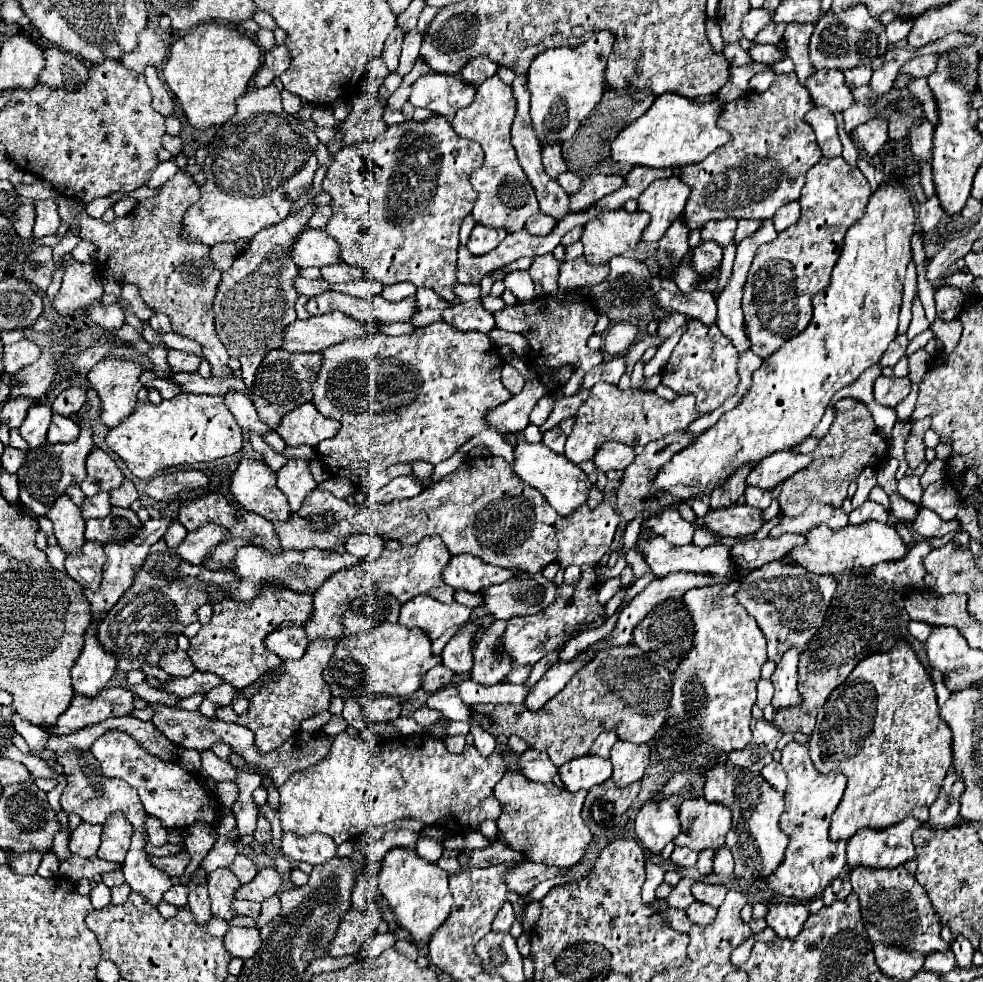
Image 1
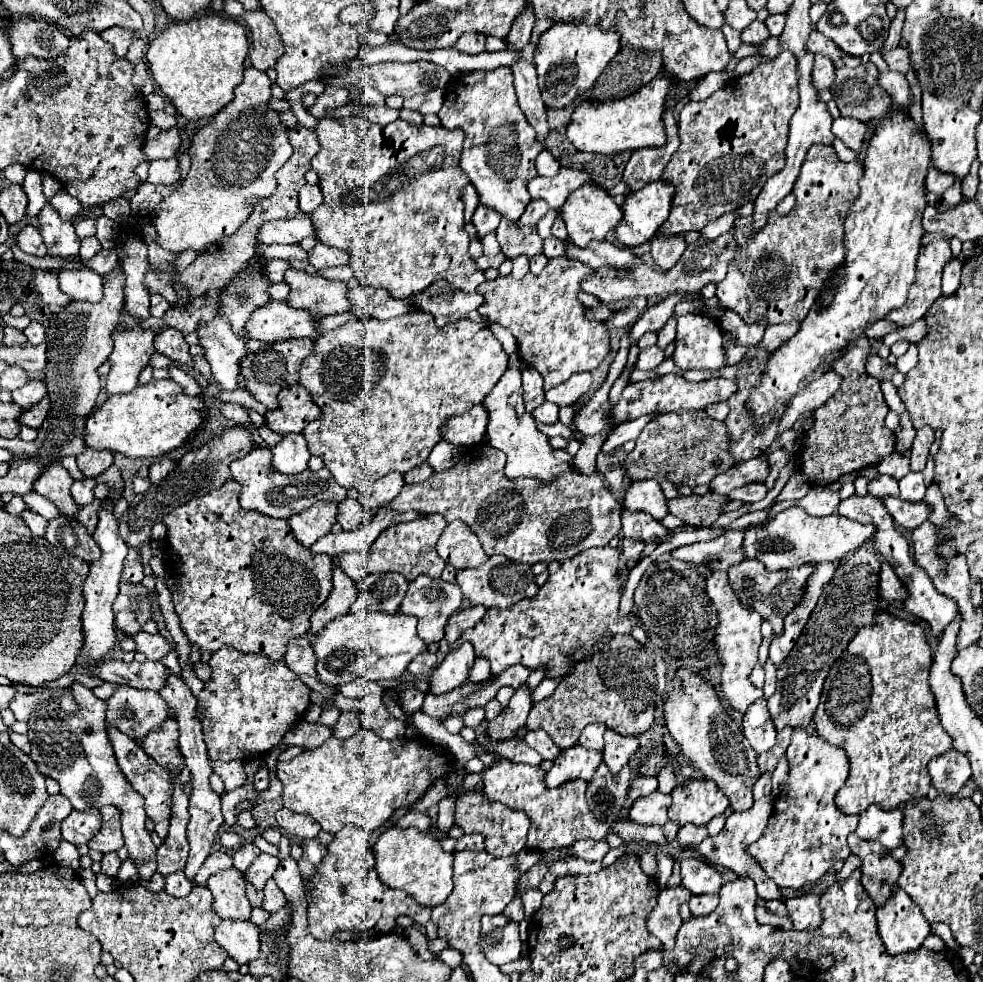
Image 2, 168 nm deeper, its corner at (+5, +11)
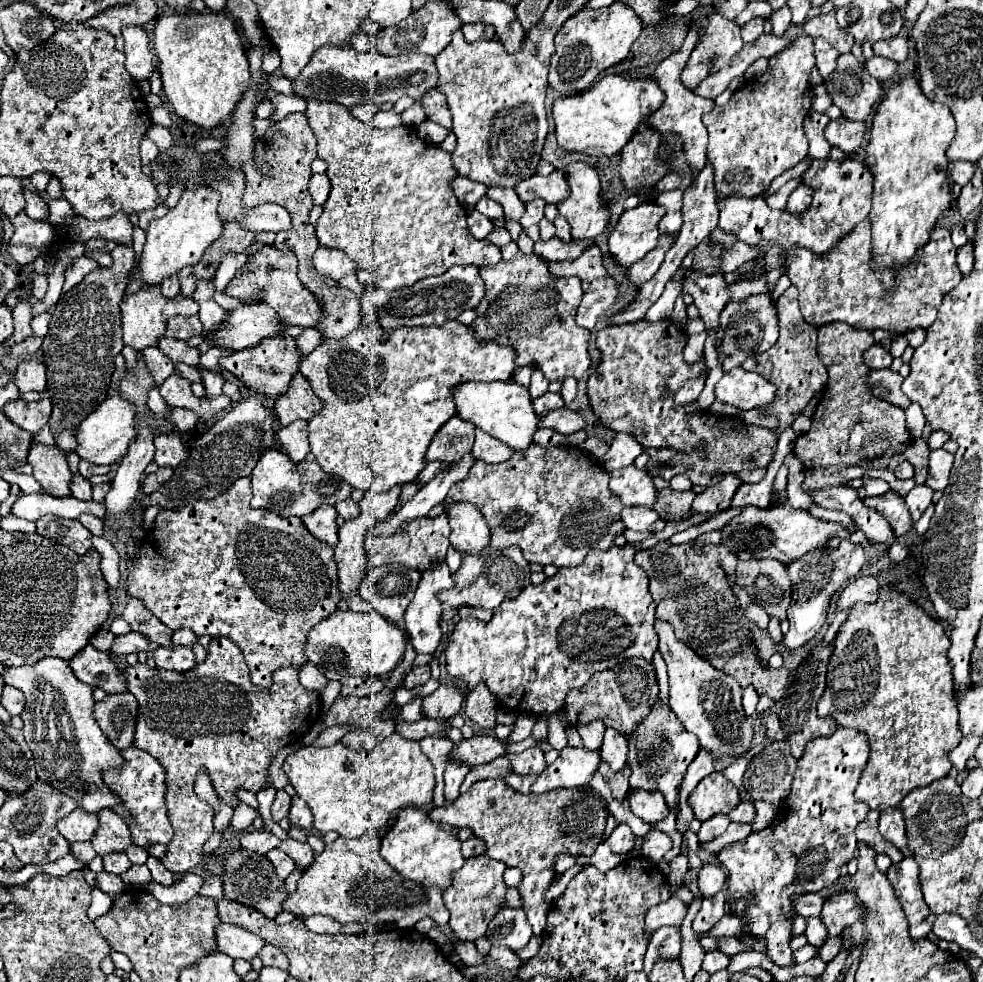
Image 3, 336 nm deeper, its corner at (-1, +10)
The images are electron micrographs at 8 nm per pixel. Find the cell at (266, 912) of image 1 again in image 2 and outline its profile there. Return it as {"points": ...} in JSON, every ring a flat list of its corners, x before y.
{"points":[[270,879,270,881,266,883,266,887,264,887,264,905,262,905,262,907,264,907,266,911,274,913,274,911,278,911,278,909,284,907,284,905,286,905,284,893,278,889,276,881]]}

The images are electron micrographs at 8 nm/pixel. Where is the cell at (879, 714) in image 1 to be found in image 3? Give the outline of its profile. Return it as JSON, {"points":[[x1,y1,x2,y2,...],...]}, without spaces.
{"points":[[880,590,878,594,878,600,870,606,860,606,856,604,848,616,848,620,840,626,840,632,834,640,834,652,832,652,832,658,830,658,830,664,828,664,828,676,826,676,826,690,816,706,820,718,826,718,826,716,832,716,838,726,844,726,844,728,856,728,858,732,866,734,868,736,868,744,870,744,870,758,868,758,868,764,862,772,862,778,860,778,860,784,856,788,856,800,868,804,872,810,888,810,888,808,894,808,902,802,902,798,912,790,912,788,918,788,918,786,928,786,930,782,942,778,948,774,950,766,948,766,948,758,944,758,944,754,948,754,948,750,952,750,952,746,956,746,956,742,960,742,960,724,958,724,958,708,956,704,952,702,952,676,950,676,950,670,948,670,948,660,946,660,946,650,950,646,950,638,946,636,946,628,932,620,922,608,918,608,916,604,912,604,906,596,902,596,900,592,896,590]]}

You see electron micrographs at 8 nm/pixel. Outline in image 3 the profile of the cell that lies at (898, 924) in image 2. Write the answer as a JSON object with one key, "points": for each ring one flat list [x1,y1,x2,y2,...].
{"points":[[904,858,898,864,892,864,886,872,896,898,900,900,906,920,908,920,908,934,912,940,922,940,932,932,932,924,936,916,928,910,928,904,924,902,920,894,918,884,918,870,916,862,912,858]]}

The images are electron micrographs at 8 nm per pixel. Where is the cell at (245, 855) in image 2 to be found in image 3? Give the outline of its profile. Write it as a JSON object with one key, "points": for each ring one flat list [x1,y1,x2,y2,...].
{"points":[[256,830,256,832,248,832,242,836,242,848,254,854,266,854,272,848,280,846,280,838,276,838,272,832,268,830]]}

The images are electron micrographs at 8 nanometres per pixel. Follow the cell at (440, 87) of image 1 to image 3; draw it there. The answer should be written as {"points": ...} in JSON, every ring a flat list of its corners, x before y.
{"points":[[322,46,308,66,300,72,300,78,294,82,294,90,302,98,318,98,340,102,342,106,368,104,368,102,396,102,402,94,420,98,424,90,432,88,438,82,438,70,432,56,424,54,406,54,406,56,384,56,380,52,360,54,354,48,332,48]]}

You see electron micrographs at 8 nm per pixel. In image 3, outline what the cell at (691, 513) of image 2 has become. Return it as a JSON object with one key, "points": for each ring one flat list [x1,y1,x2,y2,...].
{"points":[[672,488,660,490,654,512,662,520,688,520,696,514,692,510,694,498,696,498,696,494,692,490,690,492,676,492]]}

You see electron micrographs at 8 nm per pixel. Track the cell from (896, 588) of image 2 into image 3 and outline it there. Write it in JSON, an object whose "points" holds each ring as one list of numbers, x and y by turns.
{"points":[[860,576,860,578,848,582,844,586,842,594,840,594,838,610,850,608,856,602,866,602,866,604,876,602,880,588,882,588,882,584,880,584,880,580,876,576]]}

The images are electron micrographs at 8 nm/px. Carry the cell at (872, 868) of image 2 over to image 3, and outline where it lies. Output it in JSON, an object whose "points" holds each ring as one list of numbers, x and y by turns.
{"points":[[870,810,870,812,868,812,866,820,860,822,860,826,856,828,856,838,858,838,858,842,868,844,868,846,874,848,876,852,890,856,892,864,896,864,896,862,900,862,904,856,902,856,902,852,900,852,896,846,892,846,892,844,886,842,884,838,880,838,880,834,878,834,878,814,880,814,878,810]]}

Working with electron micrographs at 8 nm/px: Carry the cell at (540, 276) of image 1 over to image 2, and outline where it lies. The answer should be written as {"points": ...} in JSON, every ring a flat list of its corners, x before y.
{"points":[[502,217,496,233,498,233,498,243,506,257,514,259,522,253,526,253,528,257,534,257,542,253,542,237,538,235,536,229,520,227,518,223,506,221,506,217]]}

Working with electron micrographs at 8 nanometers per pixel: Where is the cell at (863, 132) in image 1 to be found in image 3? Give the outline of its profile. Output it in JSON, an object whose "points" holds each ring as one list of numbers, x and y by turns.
{"points":[[840,116,826,126,826,138,832,146,838,146,842,152,852,154,862,144,864,130,864,122,854,122]]}

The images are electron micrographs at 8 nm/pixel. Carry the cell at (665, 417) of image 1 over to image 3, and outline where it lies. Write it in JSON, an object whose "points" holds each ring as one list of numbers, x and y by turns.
{"points":[[732,368,716,384,716,400,732,404,740,410,750,410,766,406,774,400,774,386,760,374,746,372,742,368]]}

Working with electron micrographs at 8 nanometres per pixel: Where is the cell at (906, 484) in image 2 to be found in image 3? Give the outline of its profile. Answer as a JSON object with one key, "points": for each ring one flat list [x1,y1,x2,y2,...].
{"points":[[920,484,920,486,914,486,906,496,906,506,912,514,912,520,916,522,920,518,920,514,932,504,932,490,926,486,926,484]]}

